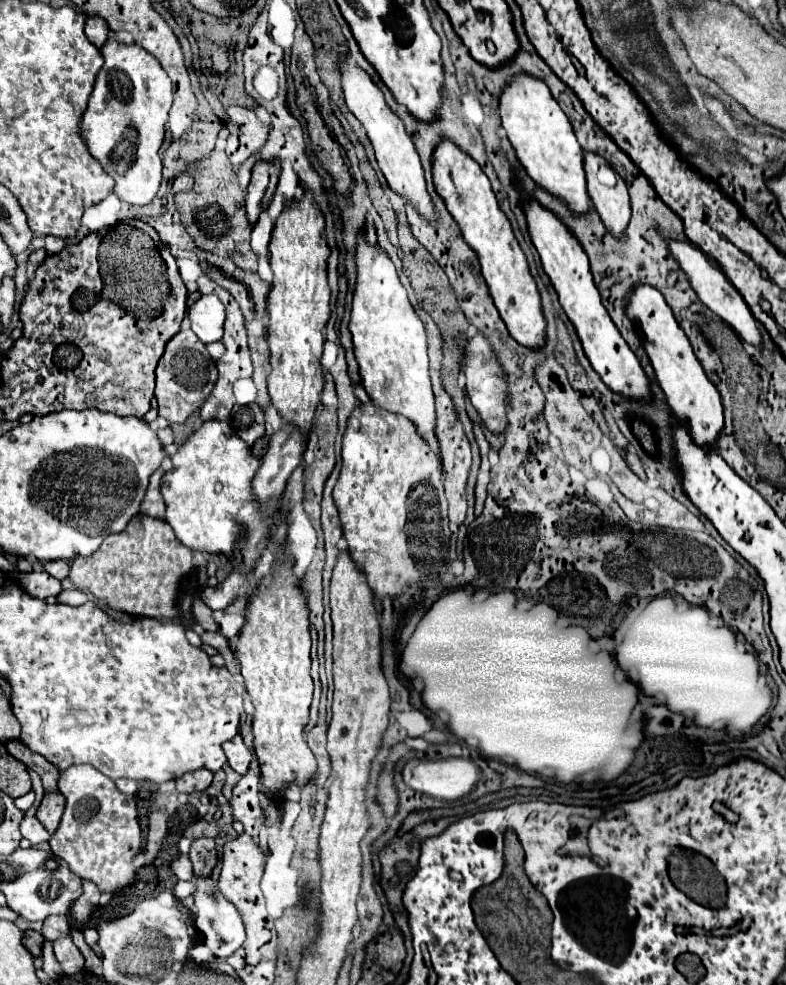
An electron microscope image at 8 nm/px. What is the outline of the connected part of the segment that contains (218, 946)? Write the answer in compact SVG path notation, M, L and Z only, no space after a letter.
M194 877L194 883L196 893L192 915L196 919L196 927L204 935L204 943L212 949L216 957L230 957L244 943L244 923L240 923L240 913L236 913L236 907L224 899L224 895L218 891L218 881L214 881L212 877Z

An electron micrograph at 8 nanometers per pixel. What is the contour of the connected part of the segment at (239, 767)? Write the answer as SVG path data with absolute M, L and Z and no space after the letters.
M236 735L234 739L226 741L226 743L222 745L222 749L224 749L226 757L228 757L230 767L232 767L236 773L246 775L246 773L248 773L248 765L250 765L250 761L252 761L252 753L250 753L250 749L244 745L242 737Z

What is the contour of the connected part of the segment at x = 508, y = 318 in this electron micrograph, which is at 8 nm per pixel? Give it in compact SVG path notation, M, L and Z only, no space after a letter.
M444 139L434 151L434 185L444 199L448 211L460 225L466 243L478 253L482 275L510 335L528 349L542 349L546 345L546 319L540 293L534 277L530 275L526 255L512 233L510 221L498 207L488 177L470 155L460 151L452 141Z

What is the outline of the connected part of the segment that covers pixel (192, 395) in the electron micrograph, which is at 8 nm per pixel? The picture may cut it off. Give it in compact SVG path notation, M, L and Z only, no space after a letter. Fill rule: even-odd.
M180 329L168 343L156 367L156 399L160 417L170 423L184 423L194 411L202 407L218 379L216 361L212 361L206 345L190 329Z

